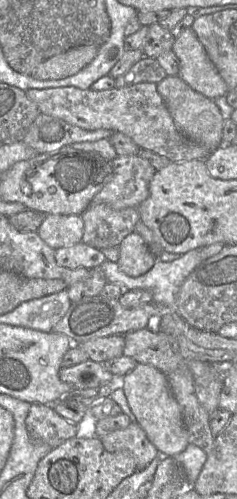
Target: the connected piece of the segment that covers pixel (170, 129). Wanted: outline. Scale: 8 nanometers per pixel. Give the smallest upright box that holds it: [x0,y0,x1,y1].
[26,82,210,162]

